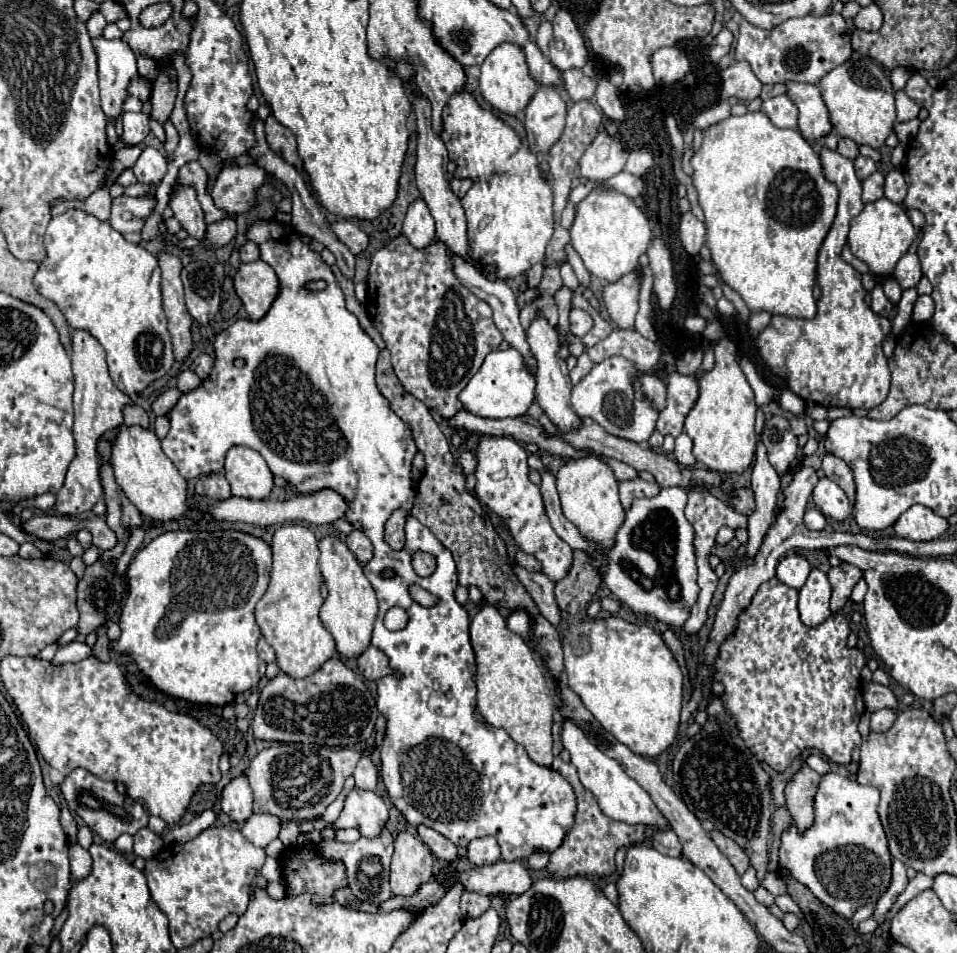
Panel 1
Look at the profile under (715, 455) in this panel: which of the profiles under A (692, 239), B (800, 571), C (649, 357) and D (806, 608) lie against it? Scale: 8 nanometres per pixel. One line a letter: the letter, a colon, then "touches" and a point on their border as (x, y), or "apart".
A: apart
B: apart
C: apart
D: apart

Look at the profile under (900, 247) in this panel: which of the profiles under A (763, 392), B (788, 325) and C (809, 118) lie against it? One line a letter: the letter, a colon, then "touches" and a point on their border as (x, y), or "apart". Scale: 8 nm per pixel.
A: apart
B: touches (851, 221)
C: apart

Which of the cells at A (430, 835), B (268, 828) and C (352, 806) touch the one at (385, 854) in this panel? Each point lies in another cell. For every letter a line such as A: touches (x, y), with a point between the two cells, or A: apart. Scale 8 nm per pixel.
A: apart
B: apart
C: touches (373, 838)

